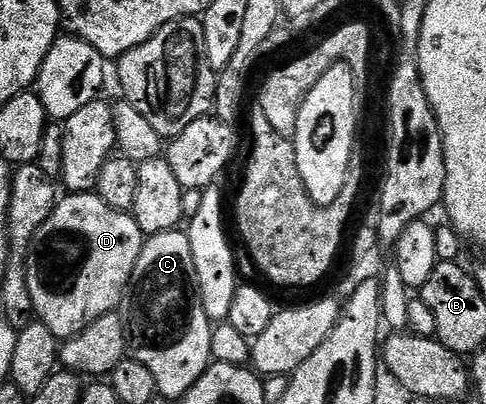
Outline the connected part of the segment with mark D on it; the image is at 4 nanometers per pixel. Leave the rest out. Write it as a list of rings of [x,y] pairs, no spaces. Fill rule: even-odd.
[[[77,192],[65,195],[65,197],[65,200],[63,197],[57,203],[55,210],[50,214],[50,218],[46,218],[46,222],[42,222],[42,226],[38,226],[38,230],[28,247],[28,261],[26,261],[26,282],[32,299],[32,312],[35,319],[44,324],[46,330],[50,330],[50,334],[54,334],[57,341],[60,342],[66,341],[72,336],[77,336],[79,332],[86,330],[86,326],[90,326],[90,322],[98,322],[98,318],[102,318],[102,314],[117,311],[121,307],[124,292],[127,289],[127,284],[131,282],[131,274],[134,273],[138,254],[142,254],[142,246],[146,239],[143,230],[140,229],[131,212],[119,212],[110,206],[106,206],[106,202],[102,202],[102,198],[98,198],[92,192]]]

